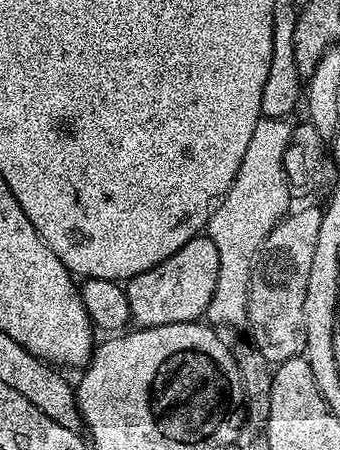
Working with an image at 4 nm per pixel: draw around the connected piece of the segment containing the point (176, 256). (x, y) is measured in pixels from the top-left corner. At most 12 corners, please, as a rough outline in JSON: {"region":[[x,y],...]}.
{"region":[[196,235],[124,284],[138,328],[200,320],[219,249]]}

